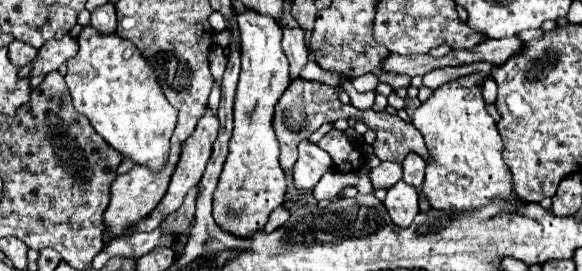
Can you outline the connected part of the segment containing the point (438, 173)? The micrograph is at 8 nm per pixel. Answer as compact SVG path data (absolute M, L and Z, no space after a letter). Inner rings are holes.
M450 81L434 89L432 97L424 101L412 115L414 127L422 133L428 149L426 177L422 183L422 195L430 207L442 211L468 213L486 207L496 197L512 203L512 207L528 205L516 191L512 191L512 173L502 159L502 139L494 119L486 113L480 87L460 87Z

